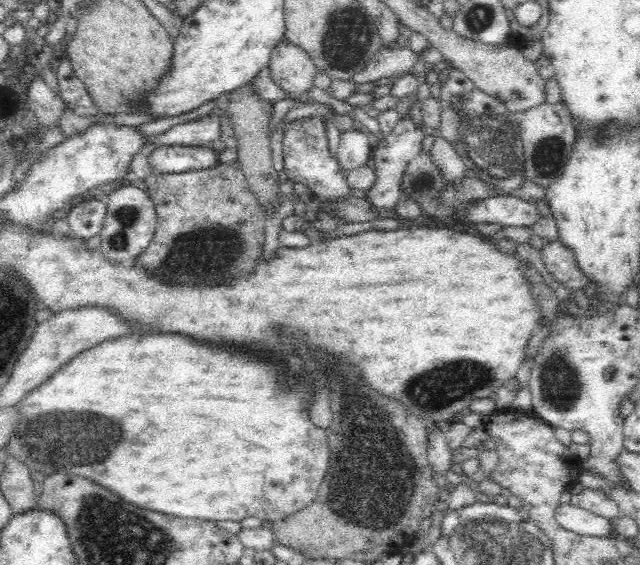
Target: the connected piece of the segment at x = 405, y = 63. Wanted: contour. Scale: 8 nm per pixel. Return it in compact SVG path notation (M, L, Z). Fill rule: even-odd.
M402 45L396 51L383 48L364 65L364 69L353 73L347 80L355 85L377 81L383 77L400 77L408 73L418 63L436 64L443 62L440 51L431 46L416 54L408 46Z

